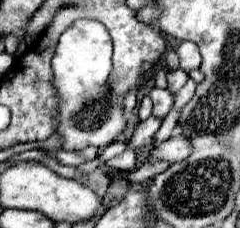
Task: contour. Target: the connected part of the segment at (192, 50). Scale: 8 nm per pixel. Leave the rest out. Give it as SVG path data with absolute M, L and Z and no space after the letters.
M183 41L177 47L177 55L179 55L179 69L183 69L187 73L193 71L193 69L199 69L201 55L199 55L199 49L193 41Z

